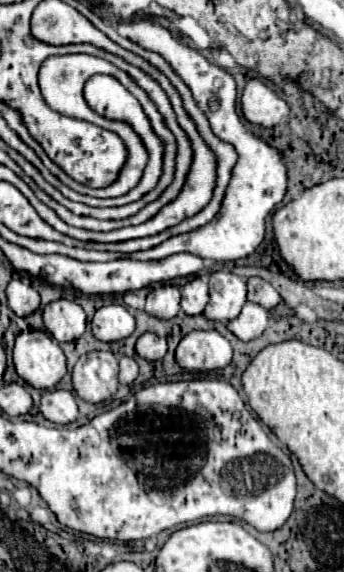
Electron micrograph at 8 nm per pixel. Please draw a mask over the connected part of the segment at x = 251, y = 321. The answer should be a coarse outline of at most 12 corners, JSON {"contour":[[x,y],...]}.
{"contour":[[247,302],[227,322],[239,340],[259,338],[269,324],[269,312]]}

